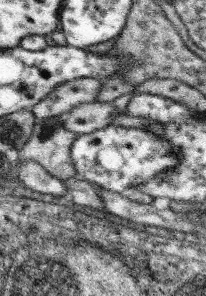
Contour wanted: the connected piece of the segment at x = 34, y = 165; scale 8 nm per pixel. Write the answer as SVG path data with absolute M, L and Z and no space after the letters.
M20 161L17 163L17 179L27 188L39 193L51 194L55 197L67 196L66 185L62 180L49 175L44 167L36 161Z

